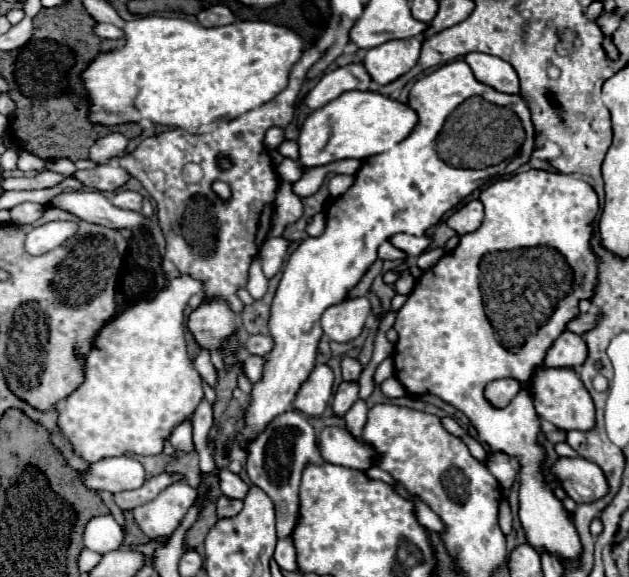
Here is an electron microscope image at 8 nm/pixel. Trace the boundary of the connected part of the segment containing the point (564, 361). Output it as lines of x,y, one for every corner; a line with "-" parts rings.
565,330
549,346
543,360
547,366
553,368
579,368
579,364
583,364
585,358
587,358
587,344
583,344
583,338
579,334

